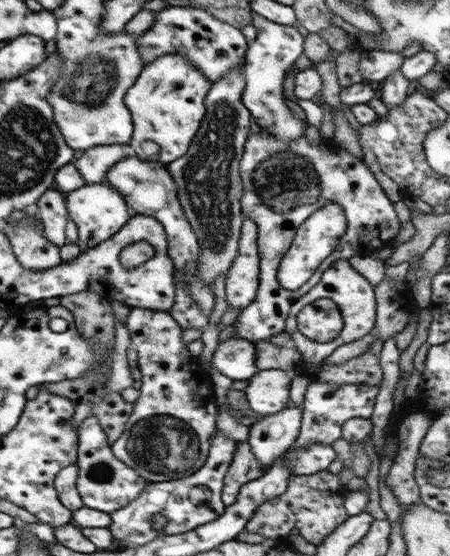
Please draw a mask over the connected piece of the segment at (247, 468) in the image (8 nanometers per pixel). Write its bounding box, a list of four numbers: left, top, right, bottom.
[222,440,269,506]

